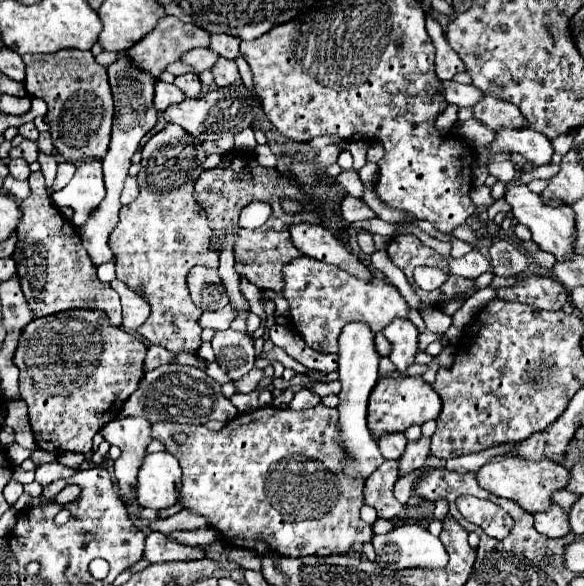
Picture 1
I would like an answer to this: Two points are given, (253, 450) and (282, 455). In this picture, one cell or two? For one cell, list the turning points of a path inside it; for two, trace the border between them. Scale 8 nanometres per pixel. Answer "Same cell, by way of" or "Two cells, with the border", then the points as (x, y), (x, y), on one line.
Same cell, by way of (253, 451)

